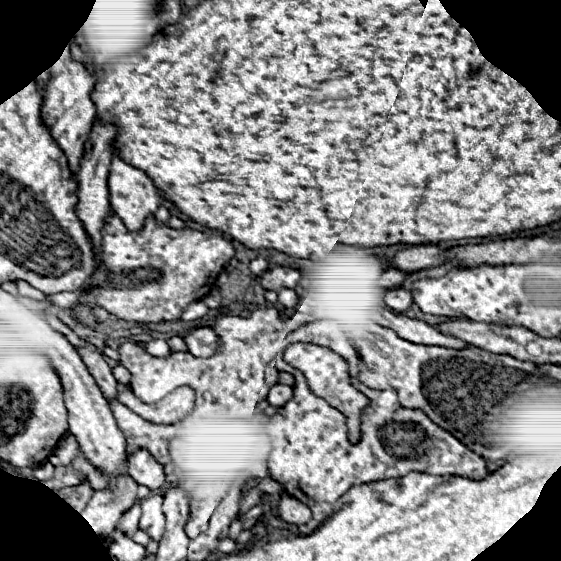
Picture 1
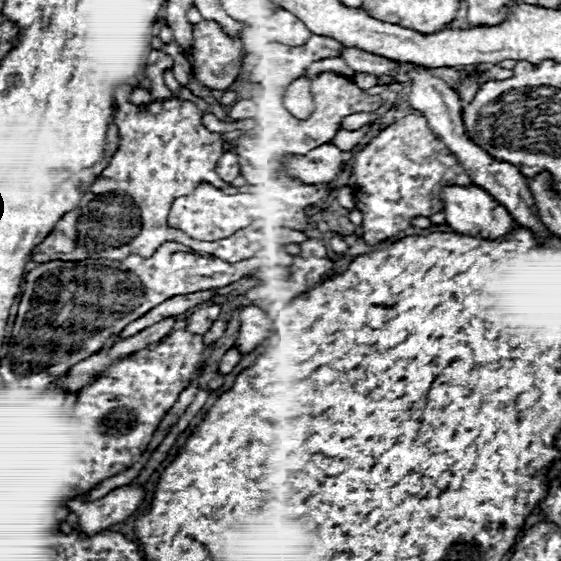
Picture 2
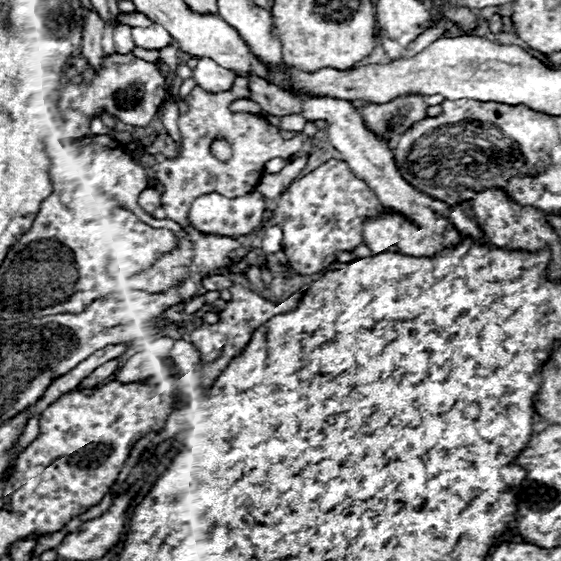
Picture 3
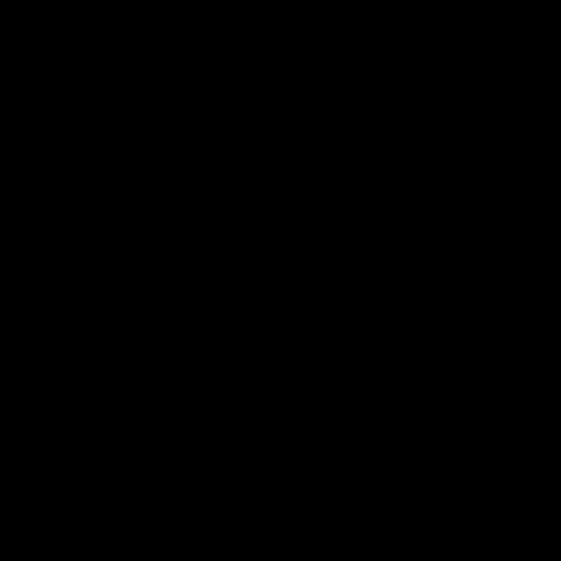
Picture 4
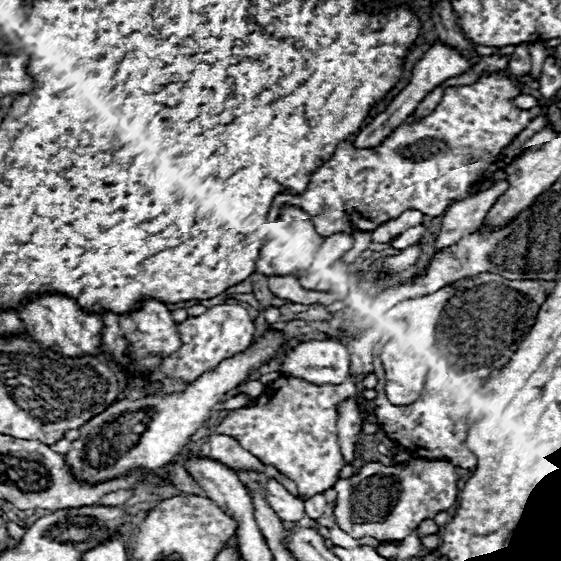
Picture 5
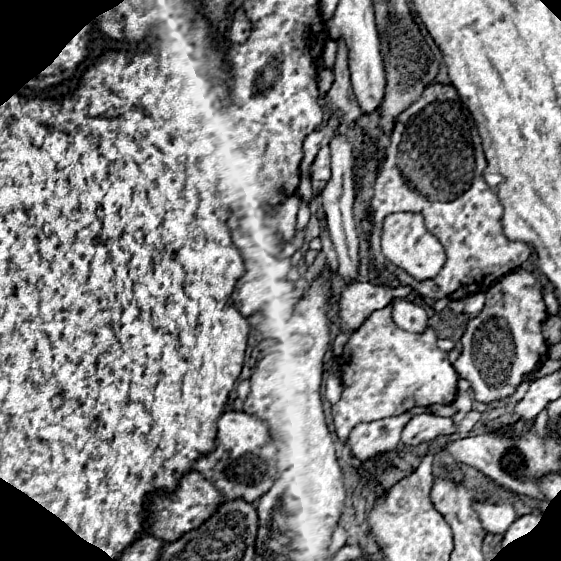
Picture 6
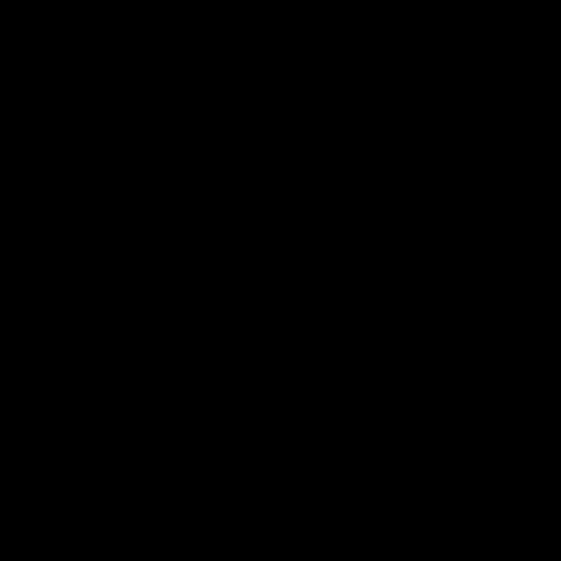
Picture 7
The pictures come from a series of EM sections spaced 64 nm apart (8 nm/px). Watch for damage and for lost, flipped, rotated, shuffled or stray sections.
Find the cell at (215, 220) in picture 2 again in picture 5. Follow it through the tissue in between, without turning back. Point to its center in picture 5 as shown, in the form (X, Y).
(406, 354)

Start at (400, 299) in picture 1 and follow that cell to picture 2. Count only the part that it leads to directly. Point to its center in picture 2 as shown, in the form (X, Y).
(200, 321)

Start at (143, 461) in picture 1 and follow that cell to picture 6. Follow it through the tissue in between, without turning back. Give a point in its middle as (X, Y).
(427, 427)

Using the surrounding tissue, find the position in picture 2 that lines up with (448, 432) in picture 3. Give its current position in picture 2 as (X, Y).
(487, 410)

